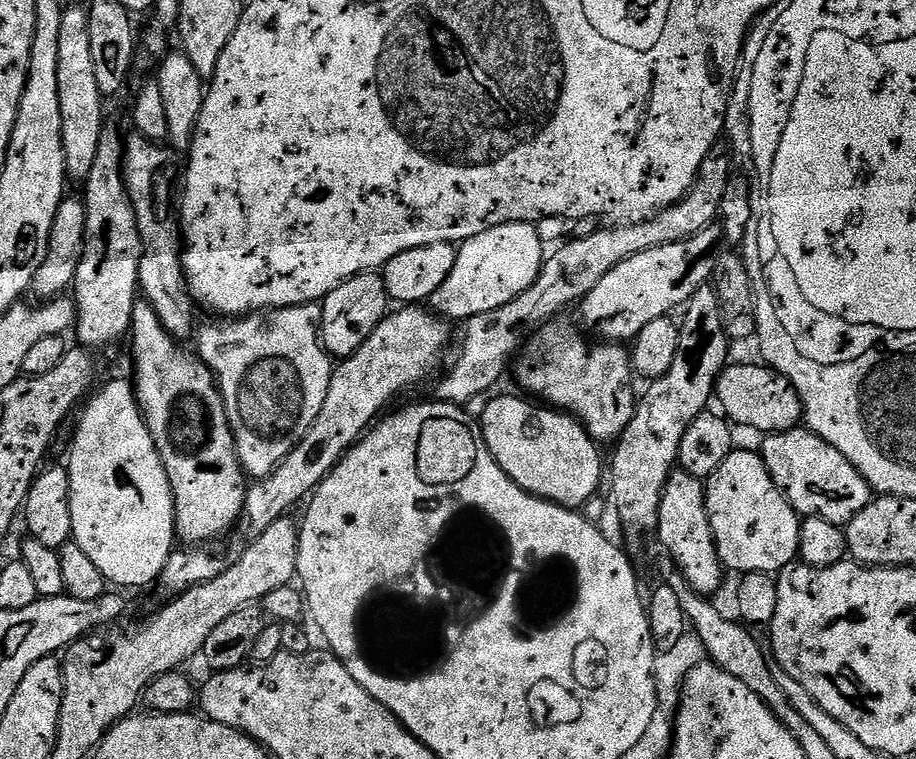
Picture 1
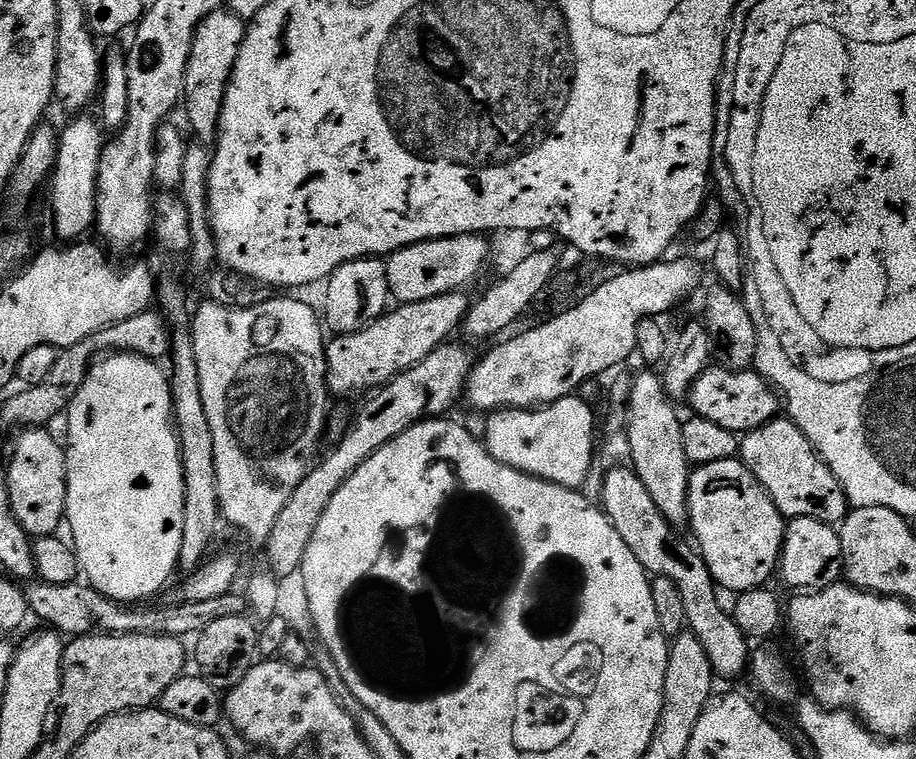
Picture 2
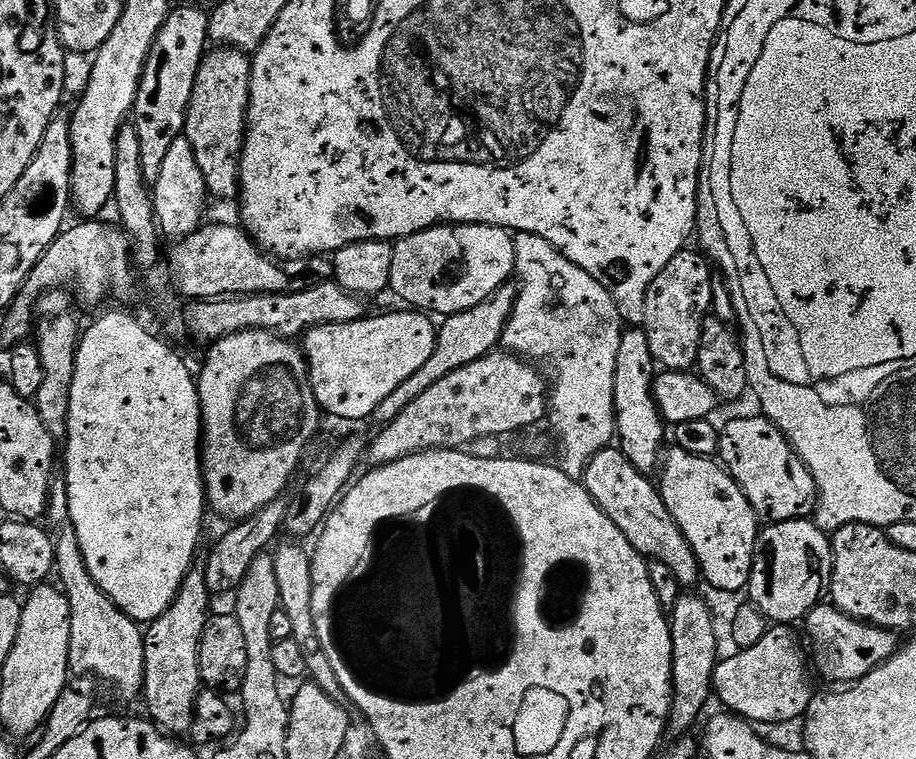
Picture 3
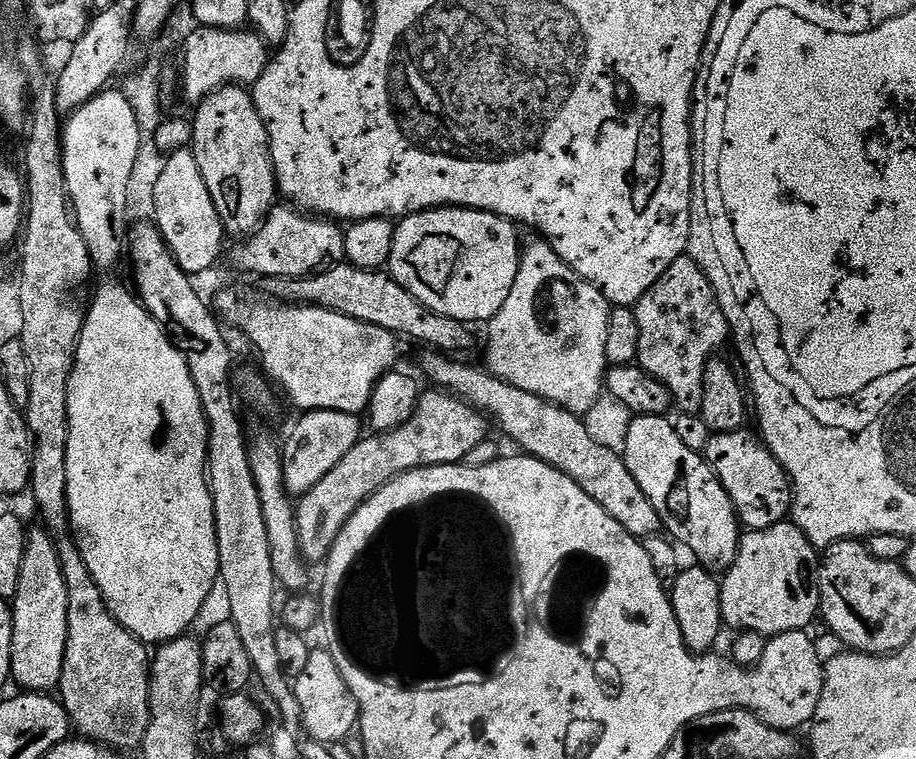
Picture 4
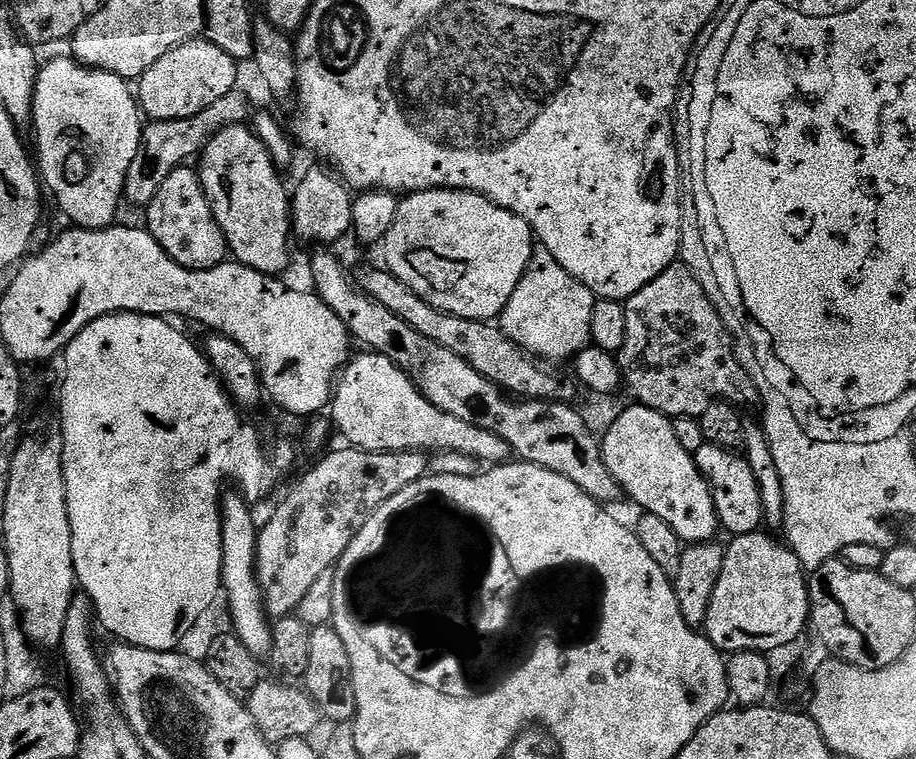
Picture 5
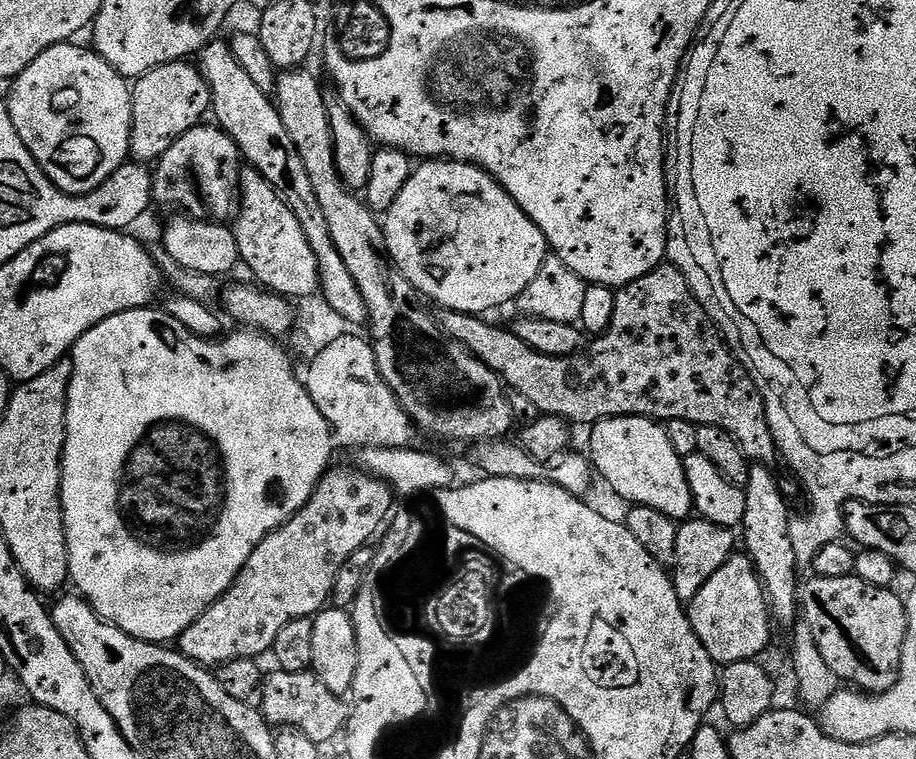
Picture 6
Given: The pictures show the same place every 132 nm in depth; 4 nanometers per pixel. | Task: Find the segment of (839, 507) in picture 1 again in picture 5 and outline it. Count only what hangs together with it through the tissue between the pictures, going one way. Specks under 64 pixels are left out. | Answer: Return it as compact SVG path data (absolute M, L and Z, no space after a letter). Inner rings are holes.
M707 442L702 446L702 450L698 450L694 455L704 481L712 485L712 497L720 519L720 528L728 531L729 537L745 536L751 532L761 531L764 511L762 498L758 494L758 481L754 479L754 470L750 470L748 461L743 455Z

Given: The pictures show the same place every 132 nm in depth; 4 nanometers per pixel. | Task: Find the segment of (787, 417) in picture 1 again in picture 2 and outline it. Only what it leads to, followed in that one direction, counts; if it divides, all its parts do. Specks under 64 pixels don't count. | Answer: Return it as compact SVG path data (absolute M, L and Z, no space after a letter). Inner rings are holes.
M717 364L705 368L692 384L688 395L689 402L695 415L737 434L752 432L768 424L775 419L779 413L778 406L780 407L779 395L760 373L747 369L730 371Z

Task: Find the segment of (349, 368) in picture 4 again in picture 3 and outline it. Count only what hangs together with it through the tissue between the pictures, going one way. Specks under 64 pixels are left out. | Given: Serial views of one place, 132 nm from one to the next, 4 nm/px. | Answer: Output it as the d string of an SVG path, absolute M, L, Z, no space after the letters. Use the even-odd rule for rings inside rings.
M404 310L408 312L388 312L385 316L372 316L372 314L365 315L363 320L355 320L349 324L335 324L334 326L318 326L312 328L310 331L305 332L302 337L302 351L304 358L308 362L308 373L310 374L310 382L312 383L312 389L316 395L316 400L319 402L321 409L325 413L328 412L332 416L337 416L340 420L365 420L367 421L374 414L374 410L377 409L380 402L385 401L390 394L394 393L394 390L398 389L398 386L402 385L411 375L417 374L418 370L421 370L429 361L430 356L434 353L437 325L432 325L433 317L425 314L419 310Z

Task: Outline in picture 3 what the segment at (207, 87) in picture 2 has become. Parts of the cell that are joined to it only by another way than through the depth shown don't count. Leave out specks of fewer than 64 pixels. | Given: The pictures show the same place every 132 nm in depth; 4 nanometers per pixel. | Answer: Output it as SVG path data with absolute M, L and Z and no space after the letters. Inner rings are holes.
M216 46L205 55L194 78L184 137L194 146L194 158L202 169L209 193L235 201L240 194L240 155L248 131L248 103L252 93L252 61L241 48ZM213 51L213 52L212 52Z

